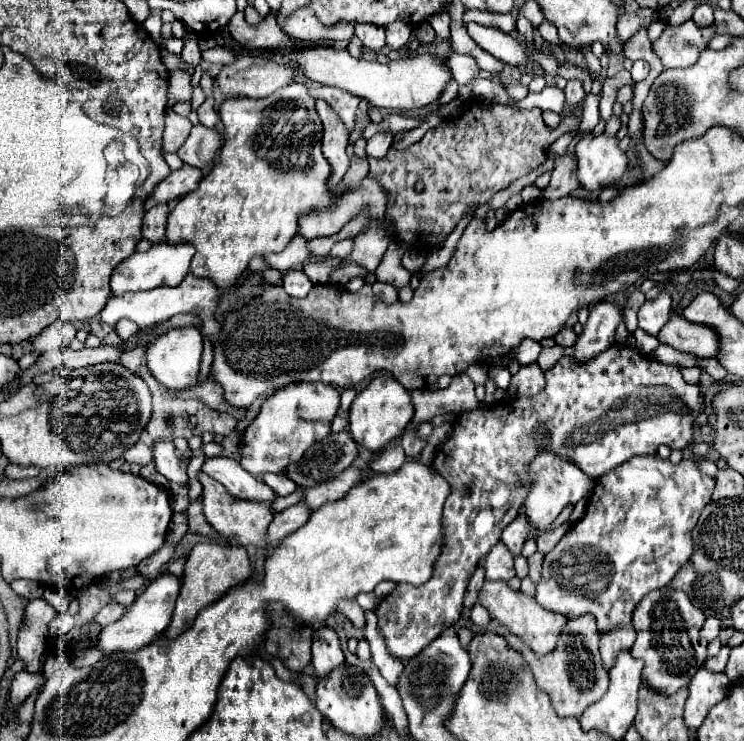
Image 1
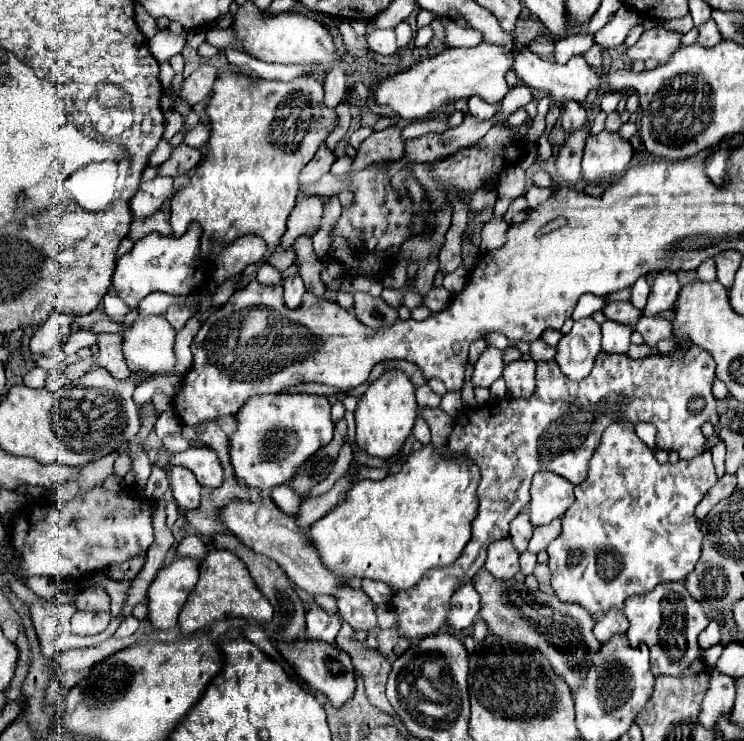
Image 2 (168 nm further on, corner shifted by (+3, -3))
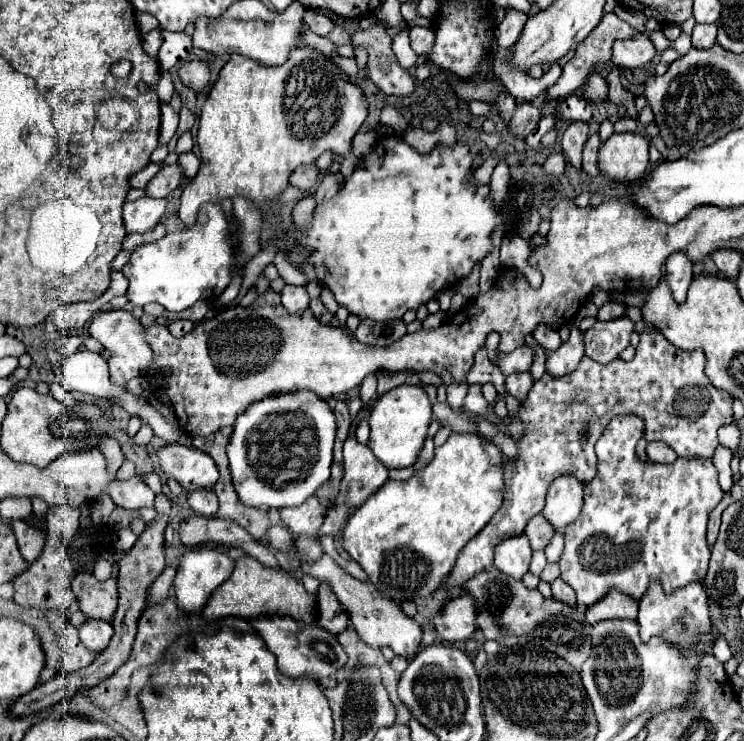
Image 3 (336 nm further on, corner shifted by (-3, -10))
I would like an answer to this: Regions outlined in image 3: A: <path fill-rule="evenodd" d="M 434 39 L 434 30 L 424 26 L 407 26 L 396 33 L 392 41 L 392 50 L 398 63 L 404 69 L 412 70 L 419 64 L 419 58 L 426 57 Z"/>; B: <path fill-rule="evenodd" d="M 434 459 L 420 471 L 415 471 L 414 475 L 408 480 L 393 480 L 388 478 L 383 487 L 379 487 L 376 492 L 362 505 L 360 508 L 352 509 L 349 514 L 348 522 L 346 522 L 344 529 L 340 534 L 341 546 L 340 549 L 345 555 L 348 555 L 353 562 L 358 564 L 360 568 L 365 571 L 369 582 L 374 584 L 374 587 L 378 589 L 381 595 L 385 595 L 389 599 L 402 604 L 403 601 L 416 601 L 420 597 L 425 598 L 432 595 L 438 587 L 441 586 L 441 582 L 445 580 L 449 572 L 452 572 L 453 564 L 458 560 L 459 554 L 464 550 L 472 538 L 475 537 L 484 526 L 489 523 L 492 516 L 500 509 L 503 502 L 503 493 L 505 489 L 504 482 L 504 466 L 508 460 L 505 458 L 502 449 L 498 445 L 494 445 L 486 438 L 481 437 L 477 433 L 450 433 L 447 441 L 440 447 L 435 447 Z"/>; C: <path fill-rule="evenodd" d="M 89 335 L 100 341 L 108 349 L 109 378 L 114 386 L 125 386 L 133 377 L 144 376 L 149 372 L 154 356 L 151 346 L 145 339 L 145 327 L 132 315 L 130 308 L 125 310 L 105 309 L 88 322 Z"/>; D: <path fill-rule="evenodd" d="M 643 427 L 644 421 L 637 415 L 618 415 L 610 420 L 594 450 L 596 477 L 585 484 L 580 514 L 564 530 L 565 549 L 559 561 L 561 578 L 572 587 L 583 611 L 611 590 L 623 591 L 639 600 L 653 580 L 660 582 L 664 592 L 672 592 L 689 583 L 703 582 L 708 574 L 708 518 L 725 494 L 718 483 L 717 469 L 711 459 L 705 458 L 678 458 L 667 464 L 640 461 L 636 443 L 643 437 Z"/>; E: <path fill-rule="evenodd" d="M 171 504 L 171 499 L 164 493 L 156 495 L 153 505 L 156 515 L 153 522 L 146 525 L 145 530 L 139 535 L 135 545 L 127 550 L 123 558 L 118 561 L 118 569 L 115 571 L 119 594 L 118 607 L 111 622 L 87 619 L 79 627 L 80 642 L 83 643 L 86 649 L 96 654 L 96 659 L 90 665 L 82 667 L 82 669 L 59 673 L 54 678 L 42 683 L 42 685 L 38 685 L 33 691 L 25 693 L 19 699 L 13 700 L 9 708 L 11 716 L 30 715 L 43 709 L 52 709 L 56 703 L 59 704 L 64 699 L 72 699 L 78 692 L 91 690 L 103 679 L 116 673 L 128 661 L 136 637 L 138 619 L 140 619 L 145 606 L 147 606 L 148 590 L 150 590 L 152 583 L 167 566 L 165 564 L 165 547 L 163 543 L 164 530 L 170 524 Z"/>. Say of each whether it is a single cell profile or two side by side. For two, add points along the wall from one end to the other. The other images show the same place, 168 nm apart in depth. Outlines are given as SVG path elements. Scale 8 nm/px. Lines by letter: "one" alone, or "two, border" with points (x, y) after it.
A: two, border (410, 26), (408, 32), (409, 42), (411, 48), (420, 57)
B: one
C: one
D: one
E: two, border (111, 621), (114, 631), (107, 646), (96, 654)

